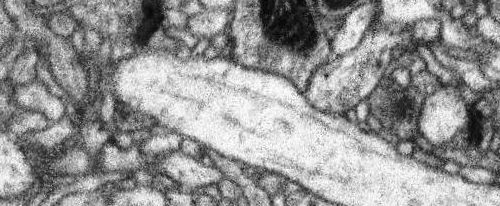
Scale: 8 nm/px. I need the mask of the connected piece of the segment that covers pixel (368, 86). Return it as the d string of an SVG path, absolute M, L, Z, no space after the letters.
M394 24L387 28L372 26L367 35L358 48L344 54L342 57L332 58L313 75L309 90L304 94L314 107L338 115L345 115L350 109L356 110L363 101L367 101L372 92L378 89L388 66L390 66L390 62L394 60L394 48L400 45L404 46L406 51L415 51L419 58L426 62L428 72L440 78L441 85L456 86L460 90L464 102L469 106L473 106L477 100L483 97L480 92L472 92L455 72L437 63L427 45L421 46L420 44L416 46L416 40L412 35L410 38L406 34L406 27L403 25Z

